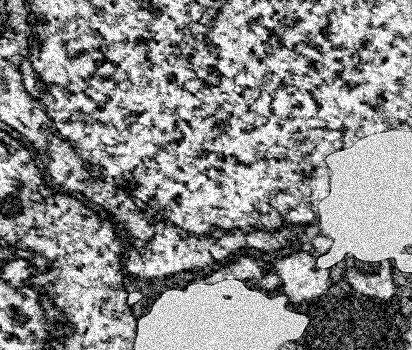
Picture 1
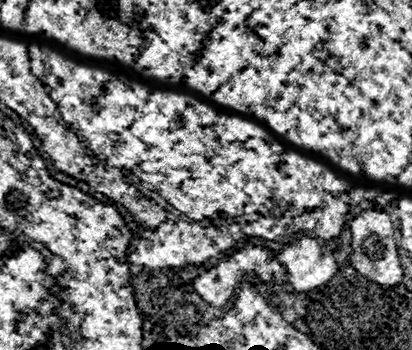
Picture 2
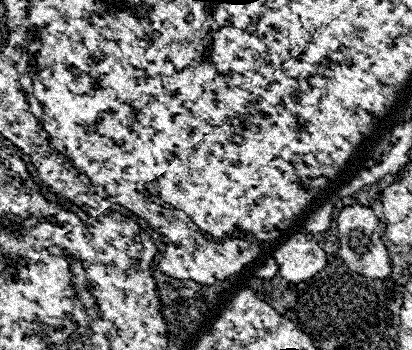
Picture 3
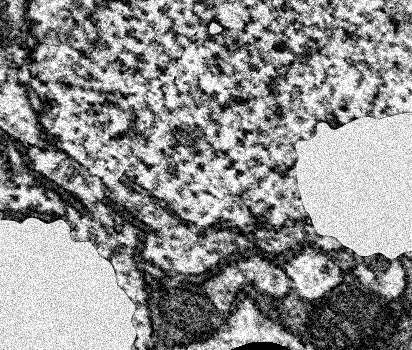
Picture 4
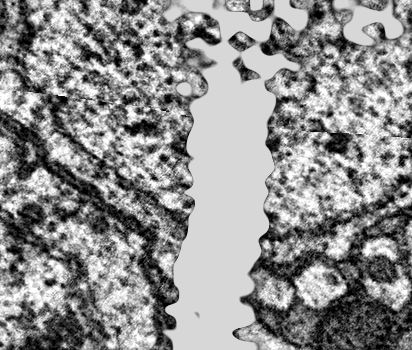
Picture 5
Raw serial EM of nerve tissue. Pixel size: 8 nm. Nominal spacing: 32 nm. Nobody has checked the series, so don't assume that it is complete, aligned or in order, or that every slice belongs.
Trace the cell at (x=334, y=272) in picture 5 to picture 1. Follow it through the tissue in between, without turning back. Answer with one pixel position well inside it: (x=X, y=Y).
(x=304, y=278)

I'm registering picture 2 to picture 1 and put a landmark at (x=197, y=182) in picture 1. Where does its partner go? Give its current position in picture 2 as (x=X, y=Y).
(x=201, y=168)

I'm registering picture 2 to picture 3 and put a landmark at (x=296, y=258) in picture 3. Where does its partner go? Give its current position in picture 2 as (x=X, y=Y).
(x=307, y=266)

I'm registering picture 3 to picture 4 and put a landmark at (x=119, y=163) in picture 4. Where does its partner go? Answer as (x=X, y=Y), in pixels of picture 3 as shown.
(x=124, y=172)

